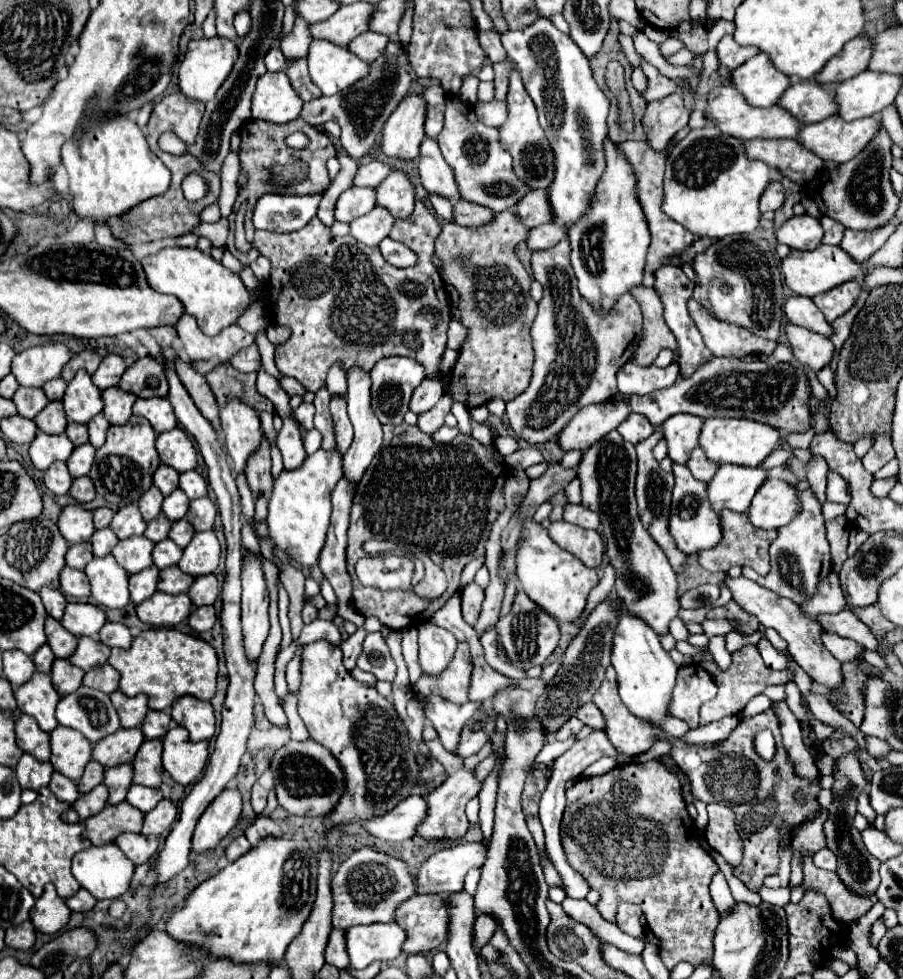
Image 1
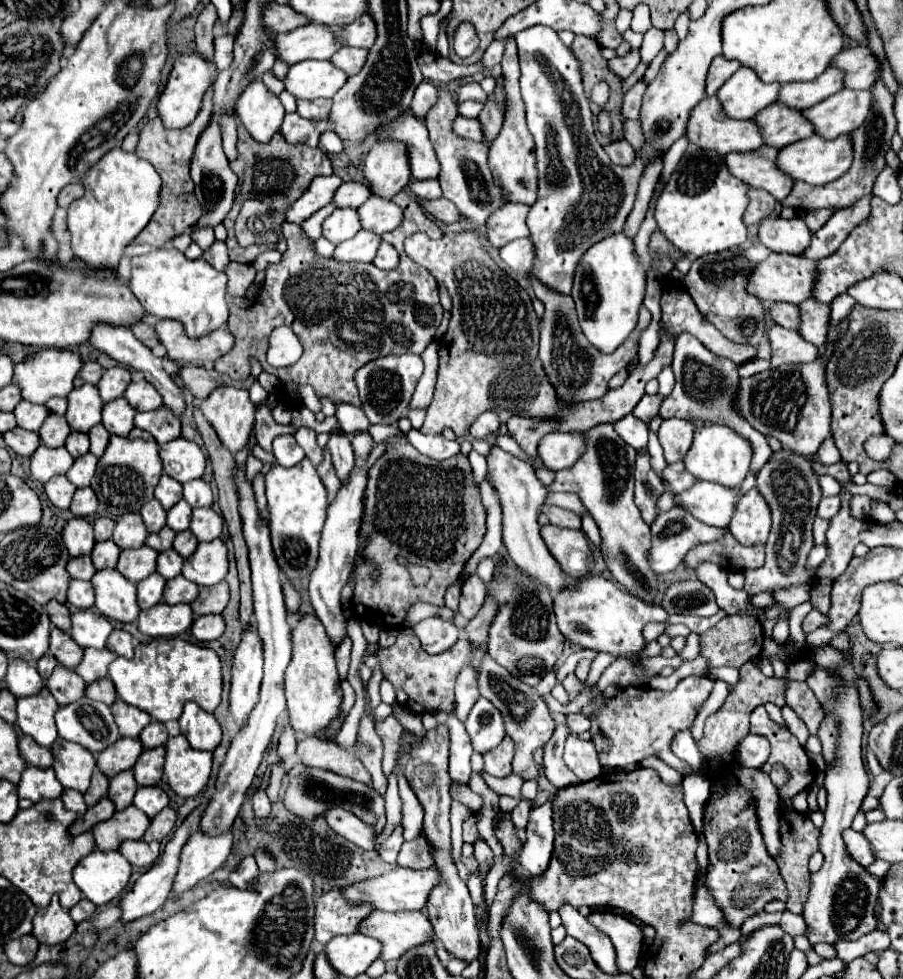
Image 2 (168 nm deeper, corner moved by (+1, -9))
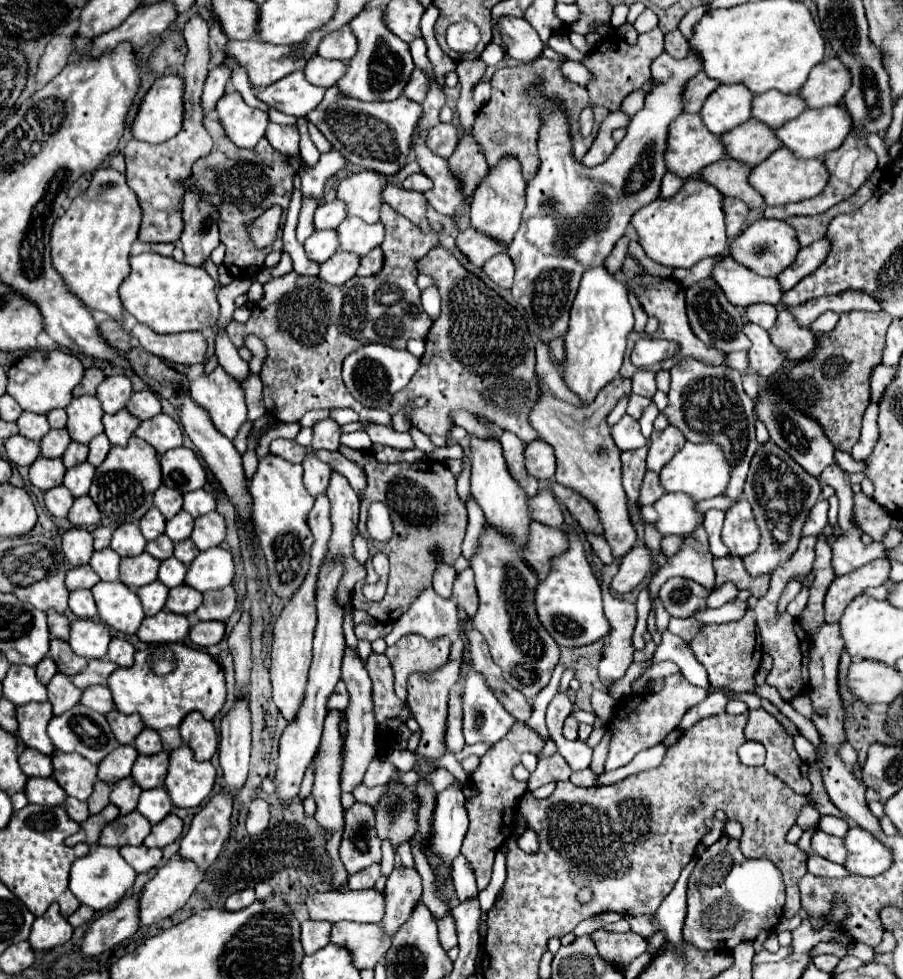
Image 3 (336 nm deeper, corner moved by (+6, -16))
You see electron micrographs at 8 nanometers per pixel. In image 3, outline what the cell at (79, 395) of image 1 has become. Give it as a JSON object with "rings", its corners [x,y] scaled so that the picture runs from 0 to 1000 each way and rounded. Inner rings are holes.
{"rings":[[[90,404],[81,407],[74,415],[74,439],[79,443],[79,449],[87,454],[99,454],[105,445],[110,445],[114,437],[114,417],[112,411],[105,404]]]}

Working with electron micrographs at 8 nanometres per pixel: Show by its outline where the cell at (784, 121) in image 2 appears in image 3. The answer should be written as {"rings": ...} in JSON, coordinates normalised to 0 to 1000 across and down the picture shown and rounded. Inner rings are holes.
{"rings":[[[829,121],[810,135],[798,137],[798,141],[805,159],[829,170],[843,168],[852,157],[867,149],[858,135],[845,129],[845,125],[838,125],[836,121]]]}

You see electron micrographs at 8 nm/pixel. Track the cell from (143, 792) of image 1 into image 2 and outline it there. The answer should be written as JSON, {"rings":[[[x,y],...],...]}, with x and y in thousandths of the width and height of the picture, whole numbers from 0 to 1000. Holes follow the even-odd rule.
{"rings":[[[155,804],[148,812],[148,824],[159,828],[166,837],[186,822],[186,812],[177,804]]]}

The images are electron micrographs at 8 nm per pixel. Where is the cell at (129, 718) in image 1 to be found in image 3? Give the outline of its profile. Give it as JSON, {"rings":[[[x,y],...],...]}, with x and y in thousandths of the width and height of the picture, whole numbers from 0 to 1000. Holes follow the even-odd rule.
{"rings":[[[123,725],[118,729],[118,737],[123,740],[123,746],[132,760],[145,760],[150,752],[161,744],[154,729],[134,729],[132,725]]]}

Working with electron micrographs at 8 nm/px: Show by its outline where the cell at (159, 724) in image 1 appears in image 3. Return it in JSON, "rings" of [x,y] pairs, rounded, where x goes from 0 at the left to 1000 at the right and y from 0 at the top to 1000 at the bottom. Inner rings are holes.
{"rings":[[[161,744],[152,754],[150,754],[150,764],[154,766],[154,770],[174,770],[181,766],[178,762],[178,752],[174,746]]]}

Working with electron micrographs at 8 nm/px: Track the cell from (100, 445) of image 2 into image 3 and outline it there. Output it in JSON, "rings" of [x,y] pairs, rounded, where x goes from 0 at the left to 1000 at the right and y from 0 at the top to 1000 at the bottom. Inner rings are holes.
{"rings":[[[116,443],[105,445],[105,447],[99,451],[99,468],[96,468],[96,470],[99,470],[103,476],[110,476],[110,474],[118,468],[121,458],[123,458],[123,451],[121,451],[121,447],[118,447]]]}

